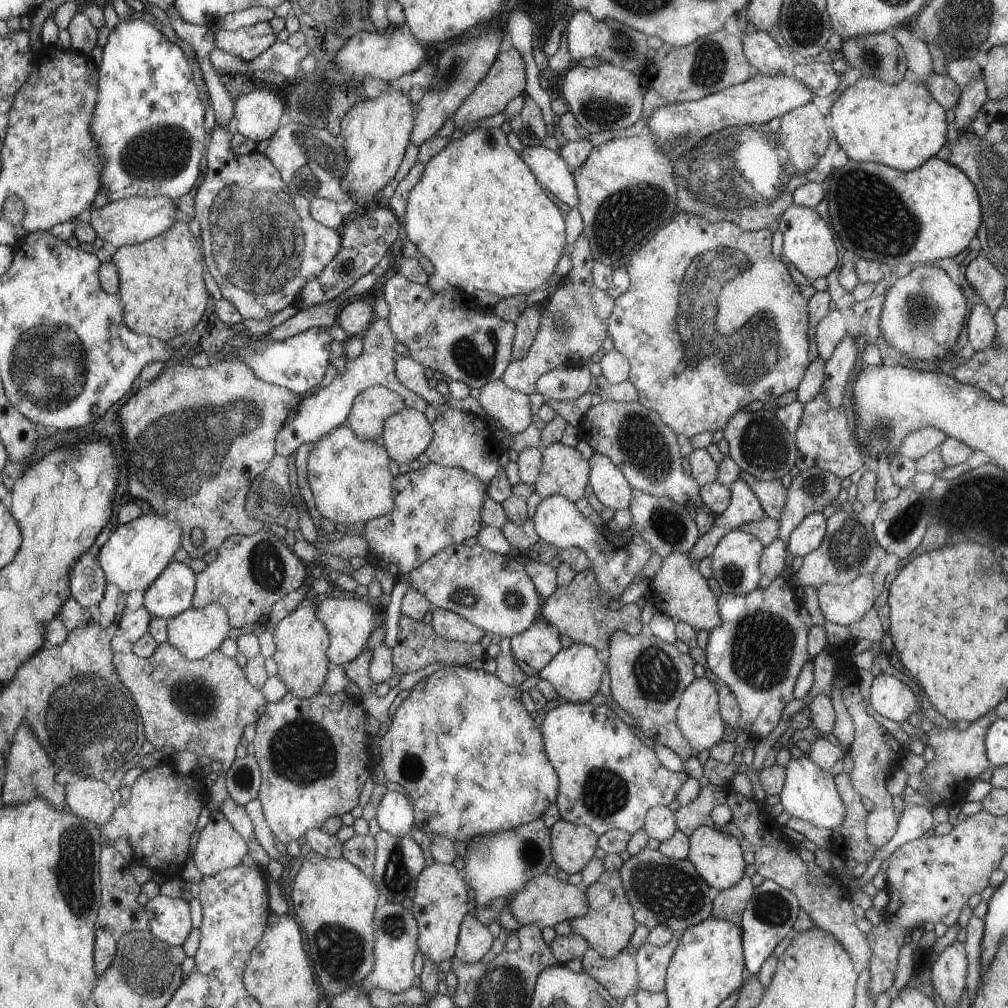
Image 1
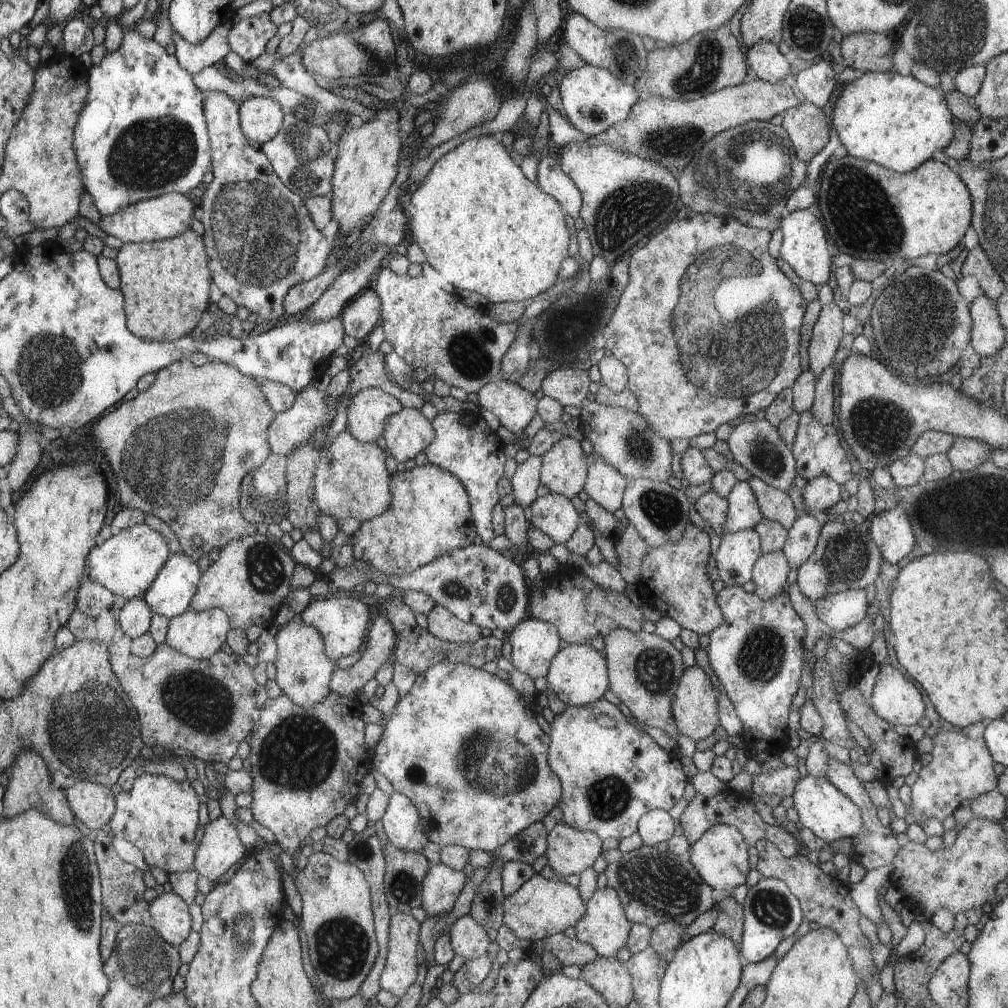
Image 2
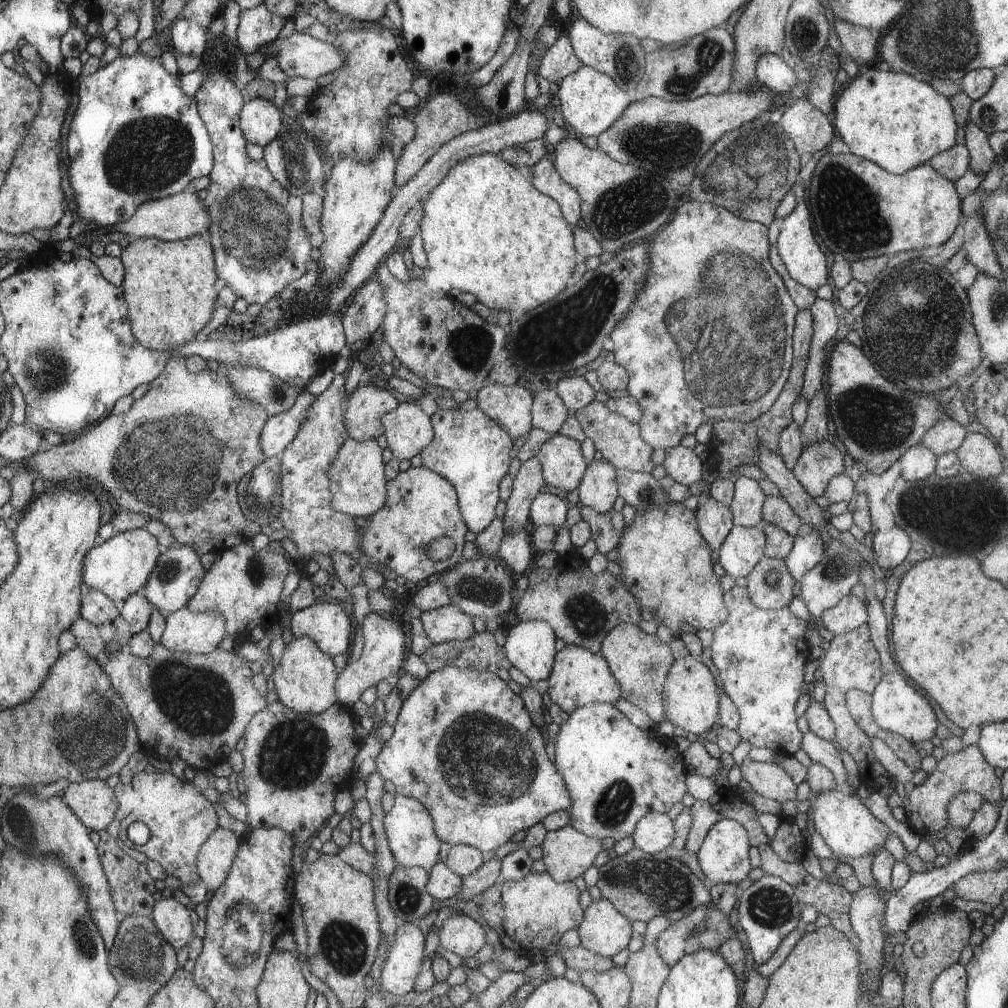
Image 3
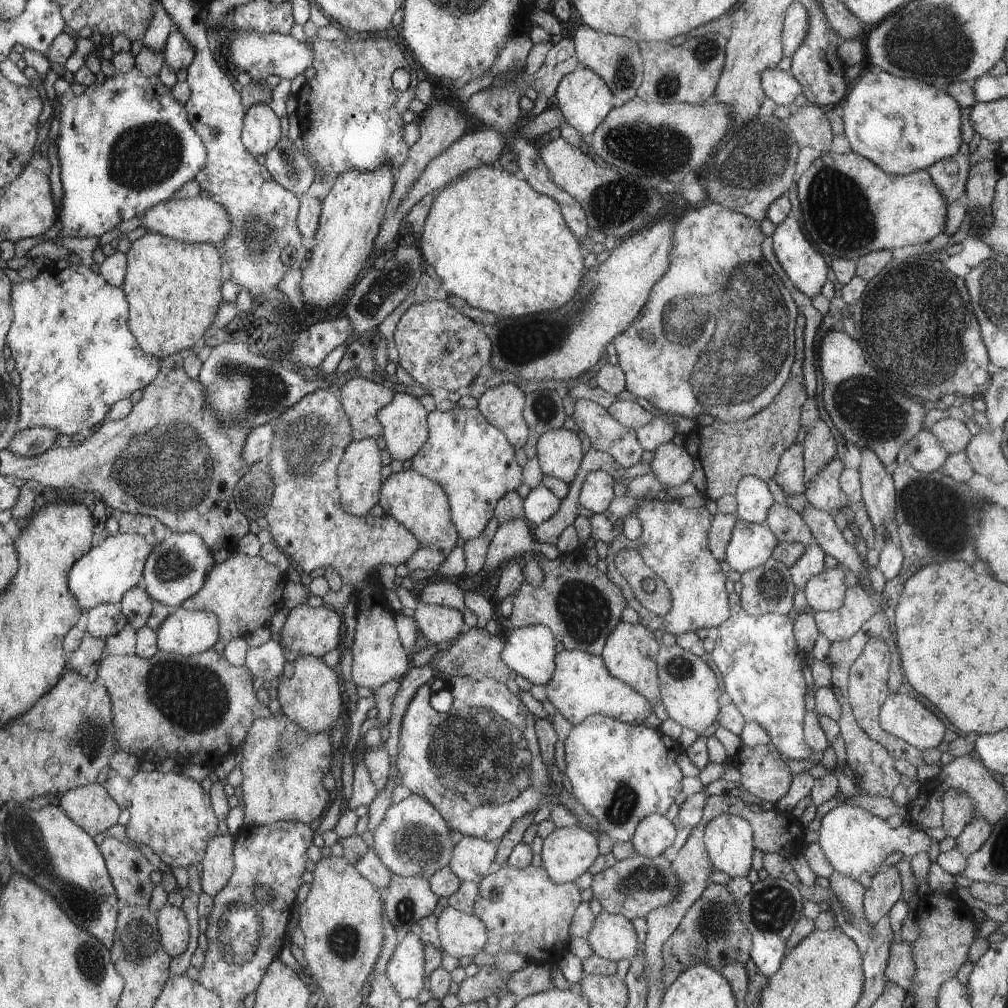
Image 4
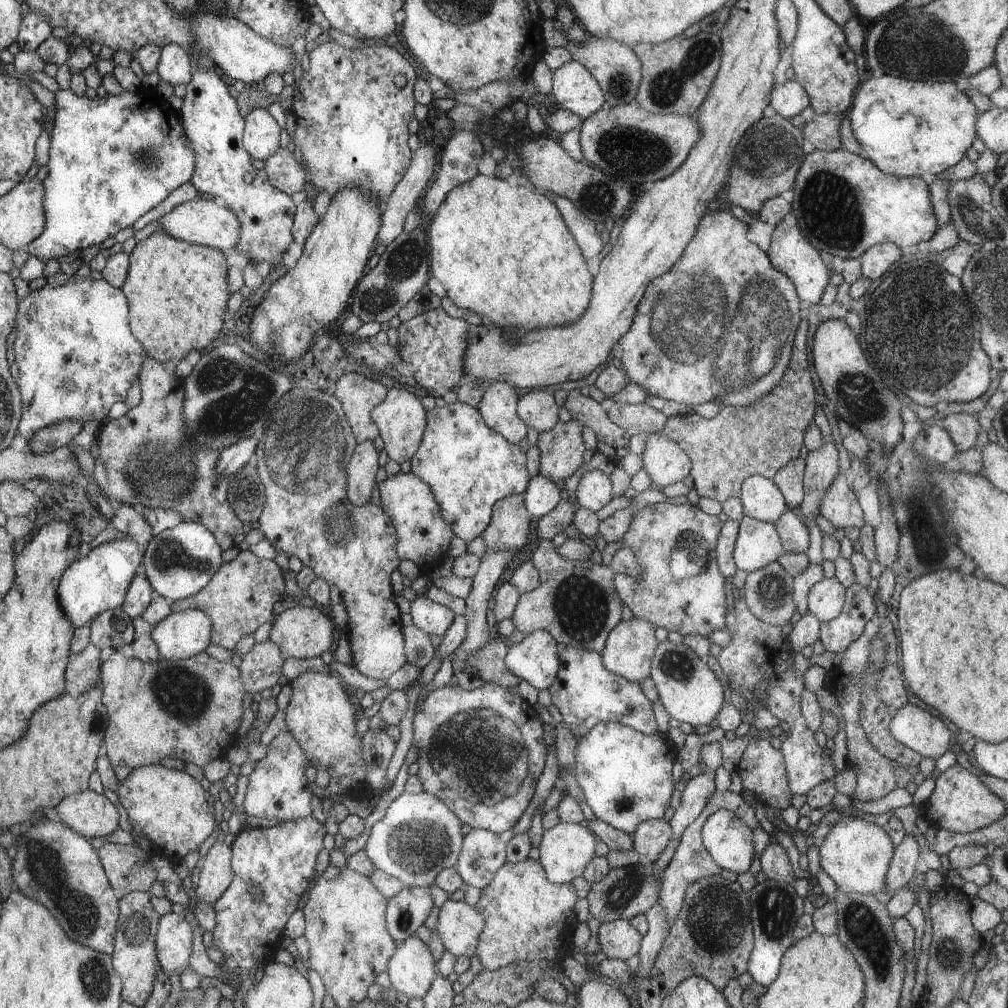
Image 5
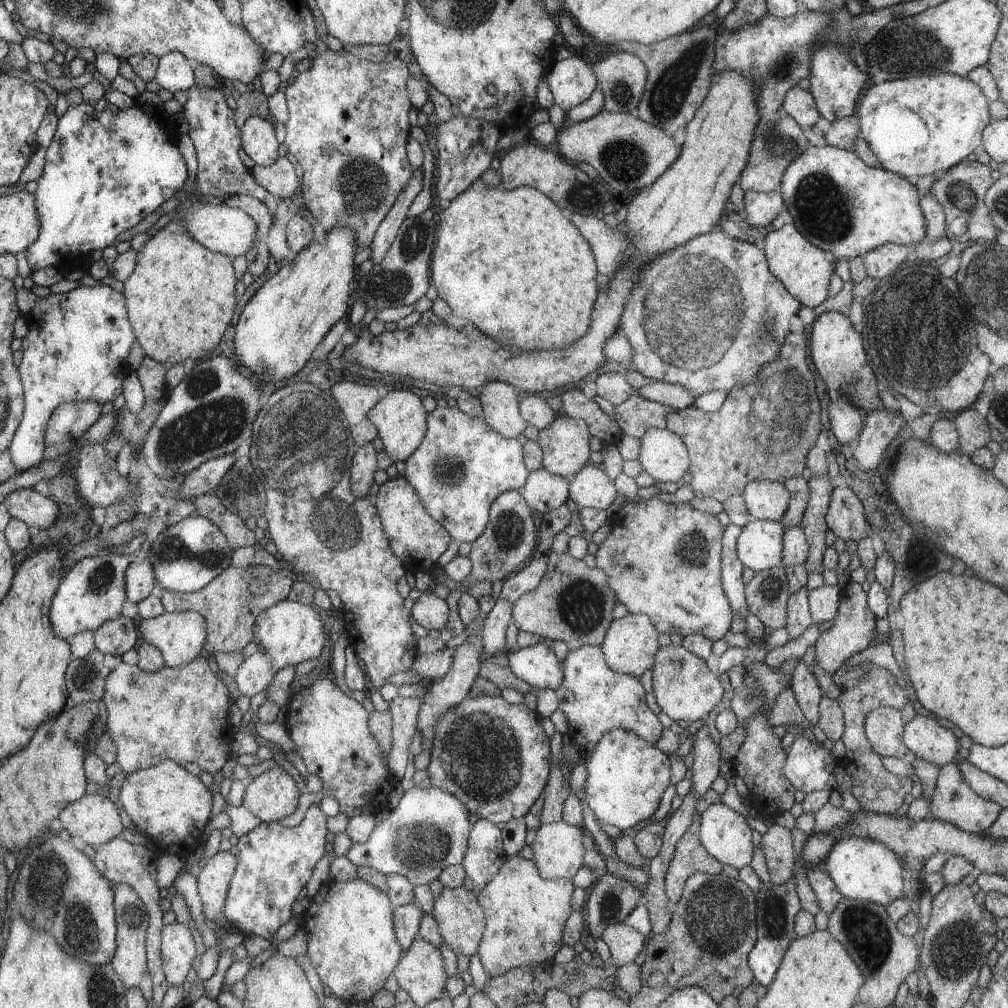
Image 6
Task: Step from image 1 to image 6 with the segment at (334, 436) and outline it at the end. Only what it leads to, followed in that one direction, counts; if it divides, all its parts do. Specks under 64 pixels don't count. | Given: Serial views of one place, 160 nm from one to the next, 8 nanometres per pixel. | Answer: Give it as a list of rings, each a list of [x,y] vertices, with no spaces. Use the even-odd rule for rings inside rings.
[[[372,443],[362,445],[356,456],[352,459],[349,470],[351,471],[351,491],[356,498],[369,496],[370,486],[374,484],[374,472],[376,472],[376,450]]]

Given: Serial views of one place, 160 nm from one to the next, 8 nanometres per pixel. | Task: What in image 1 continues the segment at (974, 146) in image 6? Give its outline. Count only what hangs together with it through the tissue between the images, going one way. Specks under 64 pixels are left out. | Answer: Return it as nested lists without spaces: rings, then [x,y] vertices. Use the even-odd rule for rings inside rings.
[[[862,76],[853,86],[843,87],[842,94],[831,107],[831,119],[829,125],[830,130],[834,131],[834,138],[836,138],[838,144],[846,151],[846,154],[853,161],[870,161],[908,172],[922,166],[922,164],[924,164],[929,158],[936,157],[940,148],[946,144],[946,126],[948,126],[948,123],[946,123],[945,114],[945,108],[931,95],[931,92],[924,83],[918,84],[902,79],[900,82],[891,85],[890,83],[882,82],[877,78]]]

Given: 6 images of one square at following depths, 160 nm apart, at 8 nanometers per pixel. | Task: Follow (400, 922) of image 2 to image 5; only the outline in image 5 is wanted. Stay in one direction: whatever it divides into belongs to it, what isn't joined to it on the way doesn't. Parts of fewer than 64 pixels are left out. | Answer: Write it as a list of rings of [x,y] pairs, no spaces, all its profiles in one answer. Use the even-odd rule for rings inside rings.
[[[416,935],[407,938],[400,943],[397,952],[394,953],[389,962],[387,972],[389,973],[392,988],[396,992],[404,992],[410,999],[424,998],[433,986],[433,982],[437,980],[436,962],[433,952],[423,939]]]

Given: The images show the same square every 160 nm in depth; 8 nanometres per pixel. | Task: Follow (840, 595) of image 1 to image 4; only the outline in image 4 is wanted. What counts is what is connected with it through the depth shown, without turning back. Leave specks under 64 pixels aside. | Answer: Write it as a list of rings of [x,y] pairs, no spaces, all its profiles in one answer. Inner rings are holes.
[[[860,584],[848,588],[845,604],[835,611],[813,613],[819,632],[831,642],[849,639],[874,614],[882,610],[881,598],[869,595]]]

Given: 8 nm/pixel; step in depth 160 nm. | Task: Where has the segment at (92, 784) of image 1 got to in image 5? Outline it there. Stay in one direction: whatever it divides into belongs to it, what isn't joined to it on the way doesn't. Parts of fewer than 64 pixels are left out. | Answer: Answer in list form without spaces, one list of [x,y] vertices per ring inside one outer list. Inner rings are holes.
[[[93,790],[66,797],[55,806],[62,824],[86,838],[110,837],[118,830],[118,810],[107,796]]]

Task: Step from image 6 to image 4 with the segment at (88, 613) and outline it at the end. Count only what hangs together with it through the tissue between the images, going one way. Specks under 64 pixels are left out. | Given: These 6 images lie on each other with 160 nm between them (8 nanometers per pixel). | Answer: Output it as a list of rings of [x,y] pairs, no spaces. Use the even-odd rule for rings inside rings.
[[[128,533],[110,535],[81,557],[69,570],[69,591],[77,599],[77,604],[86,612],[102,603],[120,603],[126,592],[137,587],[138,582],[142,580],[144,562],[152,552],[152,546],[142,535]]]

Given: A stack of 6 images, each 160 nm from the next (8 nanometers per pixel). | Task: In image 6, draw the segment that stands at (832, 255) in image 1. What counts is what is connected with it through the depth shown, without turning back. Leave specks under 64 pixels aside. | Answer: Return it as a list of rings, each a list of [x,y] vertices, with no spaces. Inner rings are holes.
[[[793,222],[769,232],[765,236],[763,249],[766,258],[769,258],[770,270],[774,276],[781,279],[786,290],[789,290],[790,294],[804,306],[816,308],[818,304],[828,300],[828,284],[830,284],[830,276],[834,274],[834,260],[836,260],[830,251],[814,246]]]

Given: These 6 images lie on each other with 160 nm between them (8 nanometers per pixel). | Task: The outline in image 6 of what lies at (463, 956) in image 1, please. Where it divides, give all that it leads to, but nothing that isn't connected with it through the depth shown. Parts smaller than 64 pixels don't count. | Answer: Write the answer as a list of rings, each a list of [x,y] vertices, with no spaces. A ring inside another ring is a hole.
[[[464,885],[455,889],[444,887],[442,892],[435,896],[431,915],[438,923],[443,942],[457,955],[465,954],[471,957],[477,954],[486,928],[486,917],[474,891],[467,890]]]

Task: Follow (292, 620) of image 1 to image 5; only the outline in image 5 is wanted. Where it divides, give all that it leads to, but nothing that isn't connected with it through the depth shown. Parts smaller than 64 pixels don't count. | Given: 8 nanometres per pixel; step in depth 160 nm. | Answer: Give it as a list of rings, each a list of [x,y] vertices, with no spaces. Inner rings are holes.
[[[305,672],[296,680],[289,682],[293,693],[288,703],[286,712],[286,726],[290,734],[300,743],[302,750],[305,751],[309,762],[318,770],[323,768],[330,775],[328,786],[324,789],[323,797],[320,799],[323,804],[323,812],[328,818],[335,808],[335,804],[330,799],[332,794],[348,794],[347,790],[352,790],[360,784],[367,782],[367,764],[362,760],[362,743],[358,734],[356,734],[356,706],[352,706],[352,700],[344,692],[344,686],[340,684],[338,676],[328,676],[328,673]]]

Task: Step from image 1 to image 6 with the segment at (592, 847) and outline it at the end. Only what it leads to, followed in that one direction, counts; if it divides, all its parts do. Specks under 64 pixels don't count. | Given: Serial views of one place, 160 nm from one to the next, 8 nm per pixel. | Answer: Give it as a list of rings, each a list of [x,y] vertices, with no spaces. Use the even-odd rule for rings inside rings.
[[[566,821],[540,825],[531,845],[540,874],[546,879],[569,879],[584,864],[582,830]]]

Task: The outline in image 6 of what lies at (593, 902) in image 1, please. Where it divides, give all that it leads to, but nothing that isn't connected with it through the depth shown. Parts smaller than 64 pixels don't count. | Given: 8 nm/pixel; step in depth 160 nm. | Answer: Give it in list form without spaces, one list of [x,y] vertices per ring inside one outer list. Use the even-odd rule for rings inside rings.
[[[626,922],[610,925],[601,939],[608,945],[610,962],[616,967],[634,963],[634,958],[644,950],[644,935]]]

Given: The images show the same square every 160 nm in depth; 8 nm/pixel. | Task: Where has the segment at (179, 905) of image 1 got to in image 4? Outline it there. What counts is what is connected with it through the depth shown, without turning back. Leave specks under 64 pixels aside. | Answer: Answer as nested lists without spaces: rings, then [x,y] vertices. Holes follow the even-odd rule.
[[[166,904],[160,910],[155,911],[158,915],[160,926],[161,945],[171,956],[180,956],[188,946],[188,920],[180,907]]]

